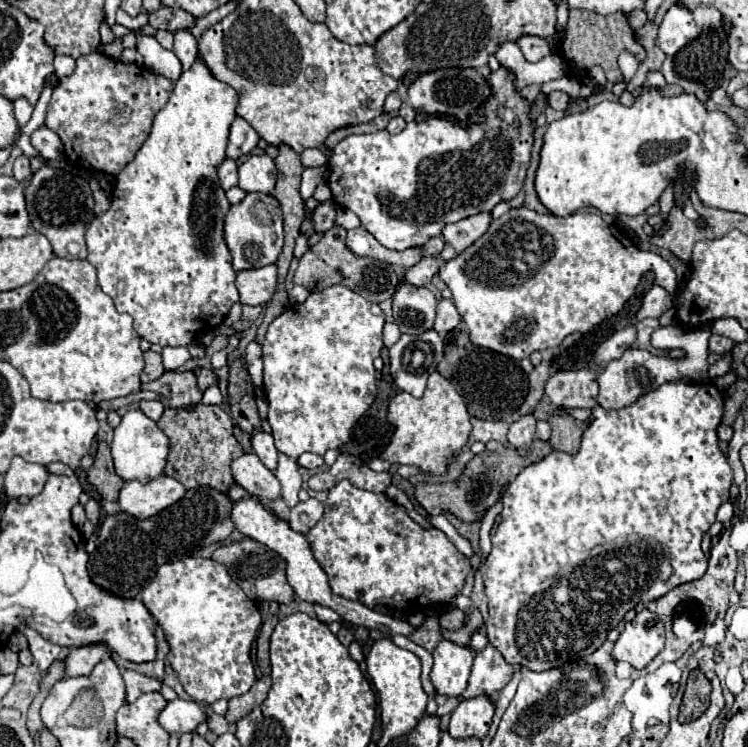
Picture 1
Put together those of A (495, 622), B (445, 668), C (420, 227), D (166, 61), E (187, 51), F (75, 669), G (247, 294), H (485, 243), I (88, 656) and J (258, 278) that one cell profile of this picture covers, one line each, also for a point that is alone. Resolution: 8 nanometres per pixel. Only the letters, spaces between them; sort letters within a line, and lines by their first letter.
A
B
C
D
E
F I
G J
H

